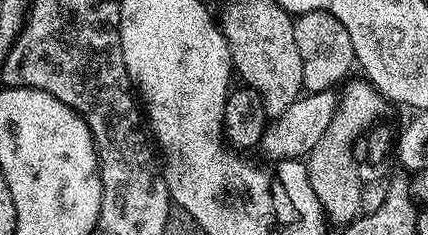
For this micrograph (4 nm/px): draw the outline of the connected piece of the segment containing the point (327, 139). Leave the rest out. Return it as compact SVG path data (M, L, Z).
M363 79L352 81L342 88L334 117L325 129L324 136L317 141L305 159L309 183L313 193L316 193L317 199L321 201L324 213L331 211L335 203L345 203L347 193L355 193L357 187L363 187L365 179L361 176L361 165L353 157L353 142L362 138L364 133L380 120L385 106L383 96L370 83Z

